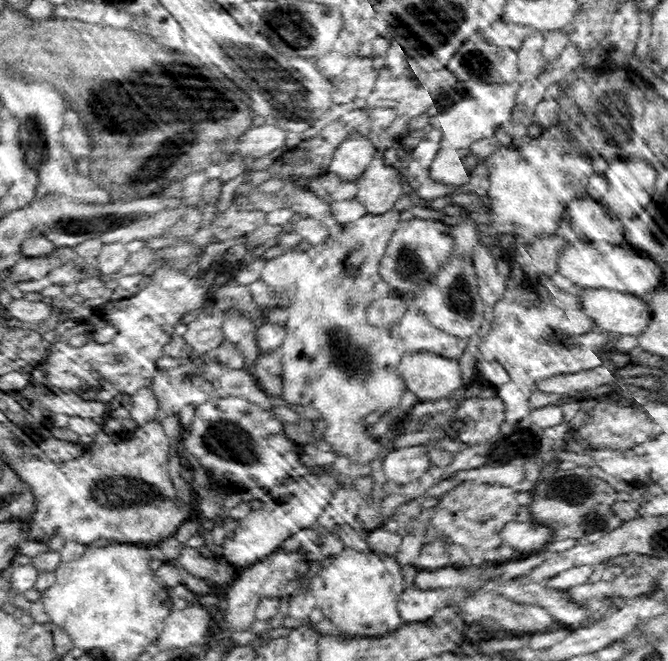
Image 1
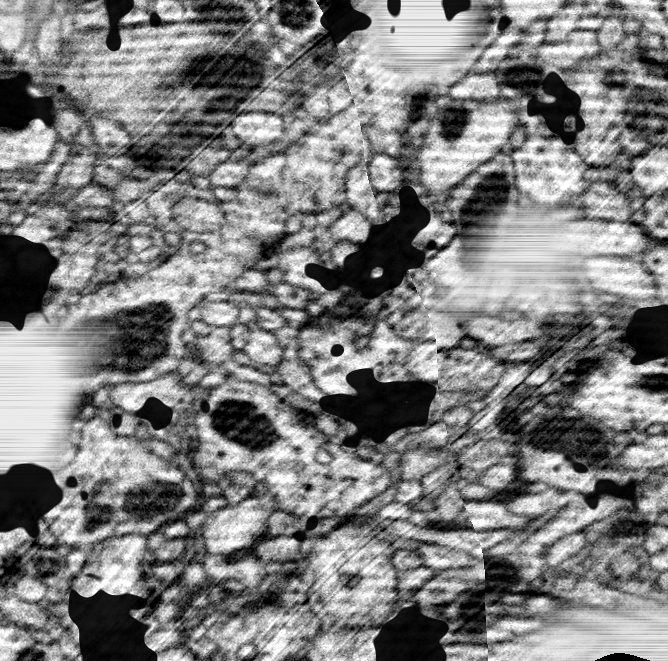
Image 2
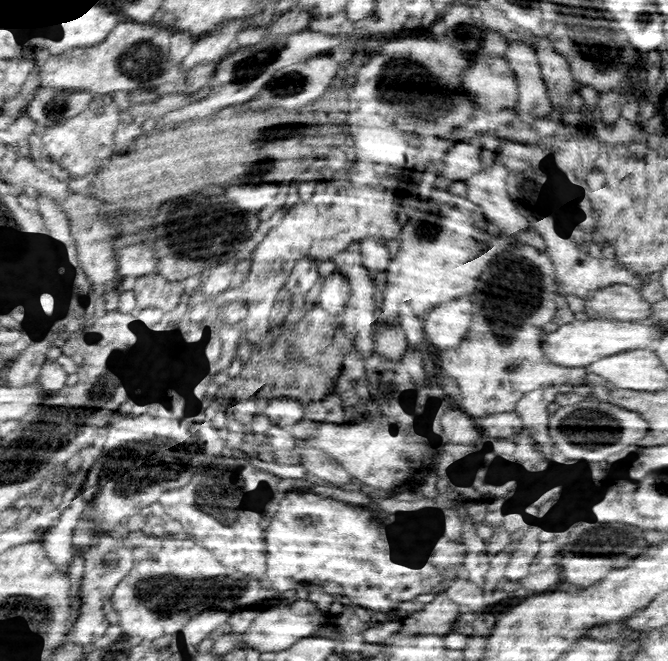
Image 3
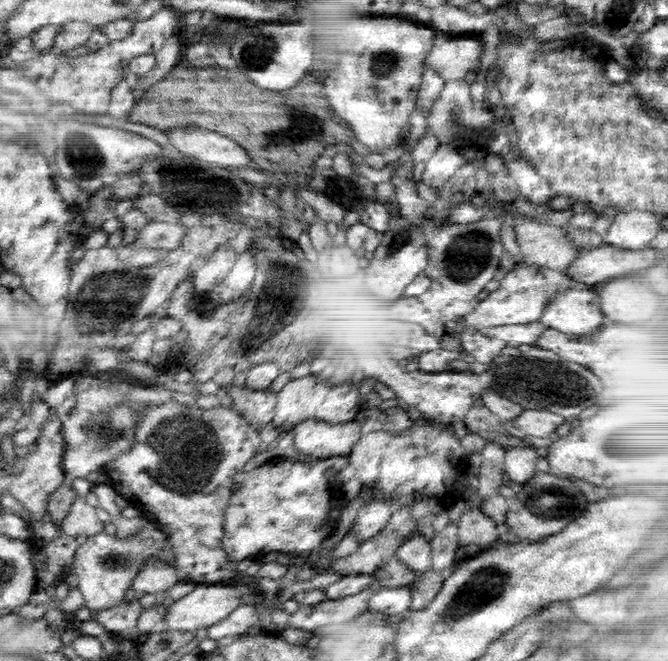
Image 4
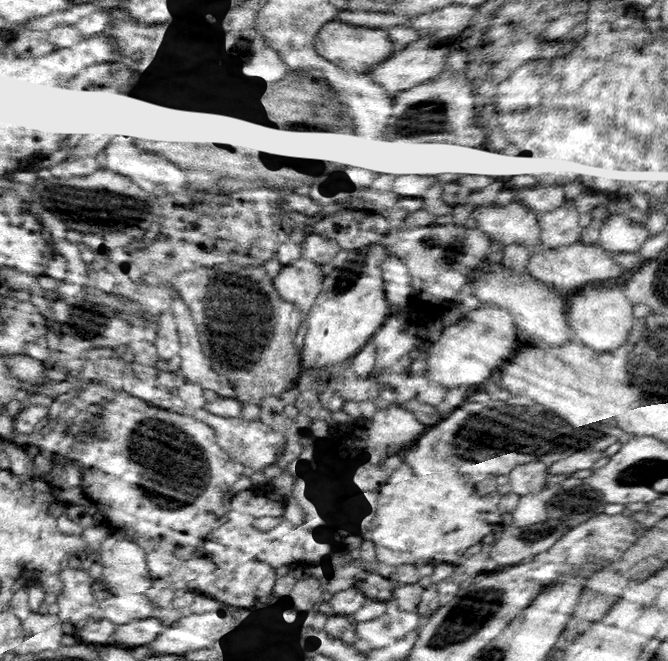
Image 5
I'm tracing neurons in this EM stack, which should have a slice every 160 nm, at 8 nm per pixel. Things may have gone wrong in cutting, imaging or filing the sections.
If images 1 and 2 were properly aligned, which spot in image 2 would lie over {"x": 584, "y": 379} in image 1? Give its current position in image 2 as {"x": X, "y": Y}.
{"x": 593, "y": 321}

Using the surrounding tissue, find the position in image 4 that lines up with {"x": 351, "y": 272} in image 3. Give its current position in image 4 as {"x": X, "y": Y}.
{"x": 356, "y": 254}

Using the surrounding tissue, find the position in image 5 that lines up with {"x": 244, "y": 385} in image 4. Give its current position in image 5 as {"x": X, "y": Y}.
{"x": 225, "y": 414}

